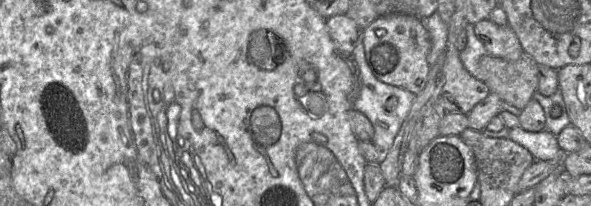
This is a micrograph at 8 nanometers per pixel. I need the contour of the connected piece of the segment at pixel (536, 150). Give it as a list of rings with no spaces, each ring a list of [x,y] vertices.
[[[518,126],[509,130],[508,137],[490,136],[488,131],[489,130],[485,128],[482,130],[482,133],[491,138],[509,138],[510,140],[526,148],[535,160],[561,162],[563,158],[564,154],[558,145],[556,136],[554,136],[547,129],[539,132],[530,132]]]

